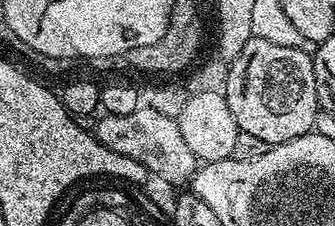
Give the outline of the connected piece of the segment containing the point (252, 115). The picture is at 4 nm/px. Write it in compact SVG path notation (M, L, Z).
M256 37L248 41L246 48L242 48L242 52L238 52L238 56L227 67L226 77L222 83L224 99L226 104L230 104L230 112L234 112L234 120L240 126L240 132L250 132L269 146L277 146L286 140L313 133L318 103L312 59L313 55L299 51L298 48L282 47Z

